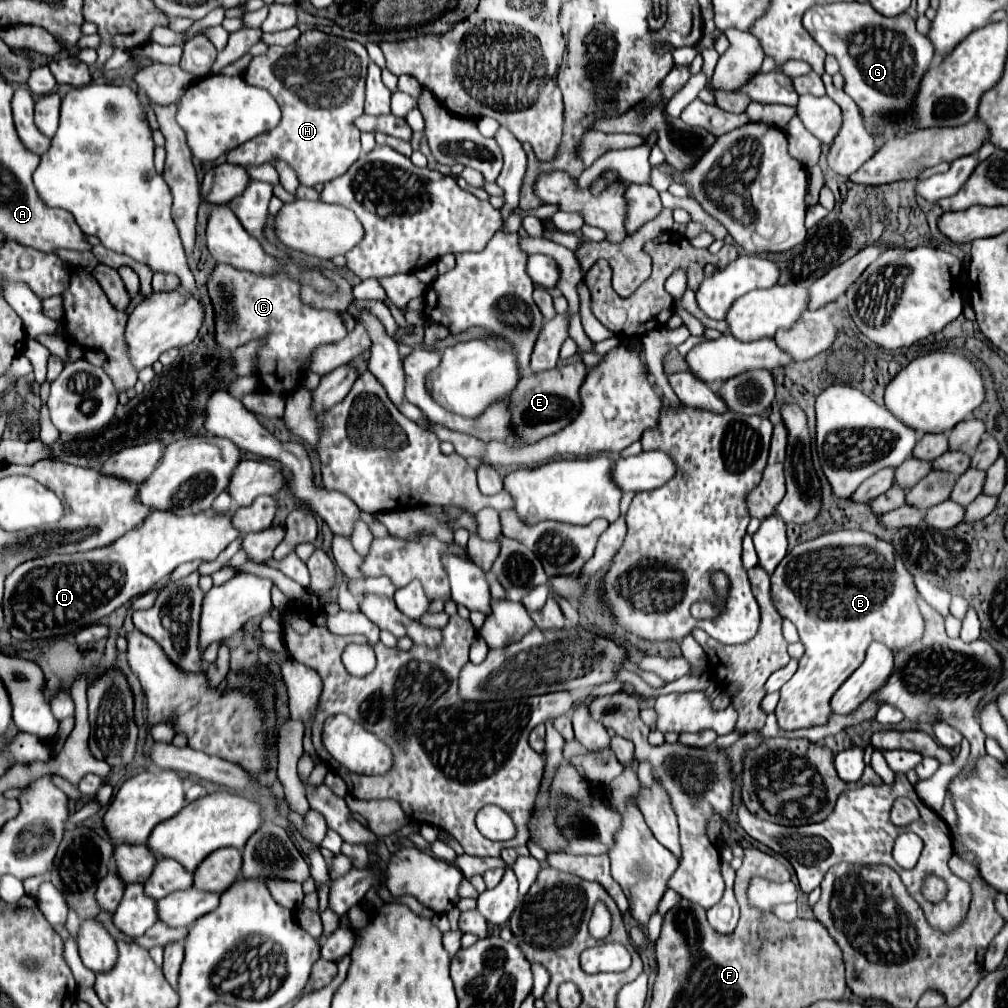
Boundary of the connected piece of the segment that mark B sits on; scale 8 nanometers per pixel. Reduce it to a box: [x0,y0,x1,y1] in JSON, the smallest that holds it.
[771,529,923,731]

